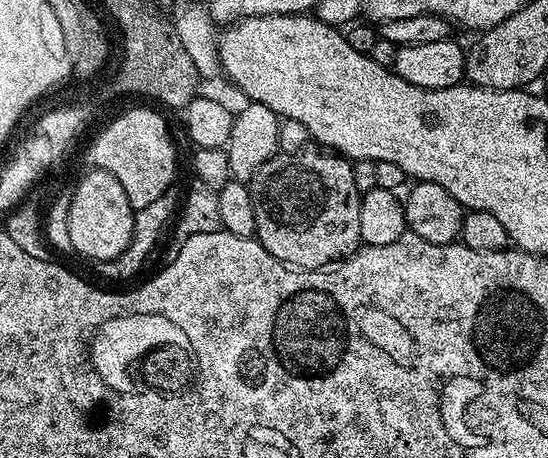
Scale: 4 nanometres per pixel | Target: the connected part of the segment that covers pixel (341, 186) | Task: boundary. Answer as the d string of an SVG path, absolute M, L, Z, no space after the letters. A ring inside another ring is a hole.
M324 150L312 151L270 157L247 181L247 186L254 206L255 239L259 240L261 246L283 264L301 270L324 270L347 260L361 247L358 210L362 193L358 186L354 186L353 161Z

